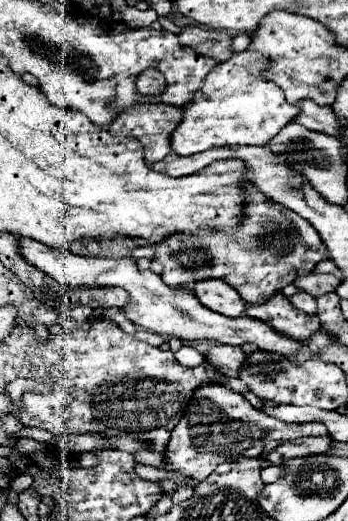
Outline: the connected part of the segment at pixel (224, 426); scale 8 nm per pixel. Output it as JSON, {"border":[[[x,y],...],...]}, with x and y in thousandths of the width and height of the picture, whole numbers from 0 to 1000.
{"border":[[[583,739],[560,754],[560,770],[537,777],[532,800],[491,827],[491,846],[474,866],[480,904],[555,916],[566,923],[595,919],[618,896],[641,885],[675,885],[687,877],[750,877],[761,854],[784,843],[848,846],[865,839],[945,839],[928,812],[830,816],[802,804],[767,800],[750,785],[733,785],[698,758],[664,750],[652,739]]]}

